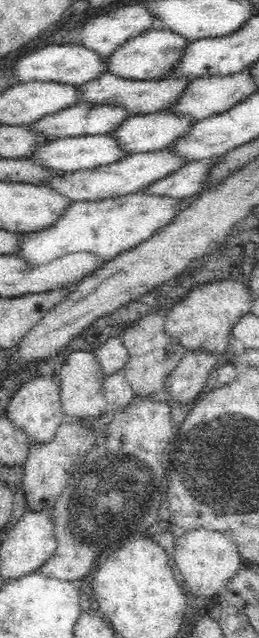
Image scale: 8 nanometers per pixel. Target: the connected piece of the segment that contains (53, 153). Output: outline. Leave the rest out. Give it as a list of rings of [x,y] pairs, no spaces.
[[[112,134],[57,138],[49,140],[44,147],[39,153],[33,153],[31,159],[67,173],[111,165],[133,153],[121,148]]]

